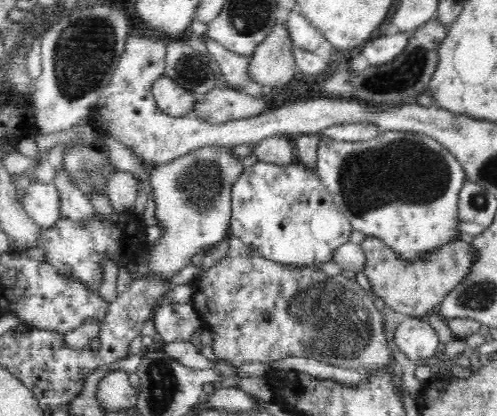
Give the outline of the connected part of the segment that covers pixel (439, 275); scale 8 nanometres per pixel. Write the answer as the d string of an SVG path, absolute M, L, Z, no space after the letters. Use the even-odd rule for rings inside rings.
M465 235L457 238L456 243L451 243L442 248L439 252L434 252L428 260L417 260L415 263L403 261L394 256L389 246L381 240L367 236L360 244L362 251L365 253L367 263L363 269L364 275L368 278L375 297L387 304L394 312L404 313L407 316L422 318L429 312L437 310L438 305L445 299L445 294L450 293L466 274L469 273L471 265L471 238Z

